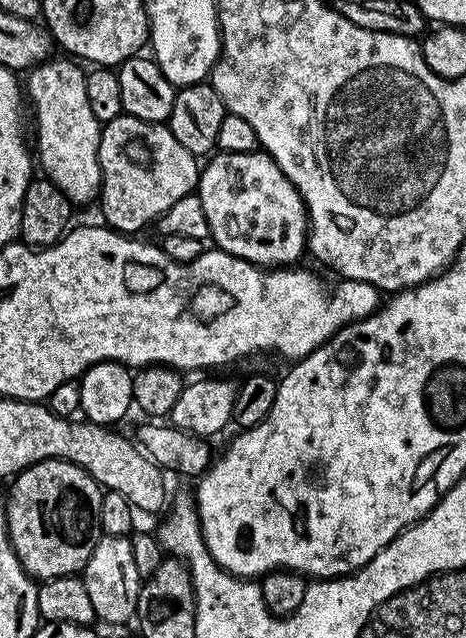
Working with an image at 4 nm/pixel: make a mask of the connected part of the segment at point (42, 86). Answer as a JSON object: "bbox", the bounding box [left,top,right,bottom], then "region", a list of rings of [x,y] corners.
{"bbox":[24,56,102,206],"region":[[[55,56],[53,59],[48,61],[43,61],[41,65],[34,66],[33,69],[29,70],[28,76],[30,77],[27,81],[24,81],[24,89],[28,94],[30,92],[30,97],[34,100],[34,109],[38,112],[38,153],[36,149],[36,161],[42,164],[42,169],[44,172],[45,180],[51,181],[56,187],[60,187],[60,191],[65,195],[71,203],[75,206],[86,205],[89,201],[97,202],[99,200],[100,194],[102,192],[102,172],[100,171],[100,163],[98,162],[98,144],[102,138],[102,131],[100,128],[100,123],[96,119],[96,115],[92,115],[92,107],[88,107],[88,87],[86,86],[86,73],[84,72],[83,66],[79,64],[77,60],[67,59],[65,56],[58,57]]]}

